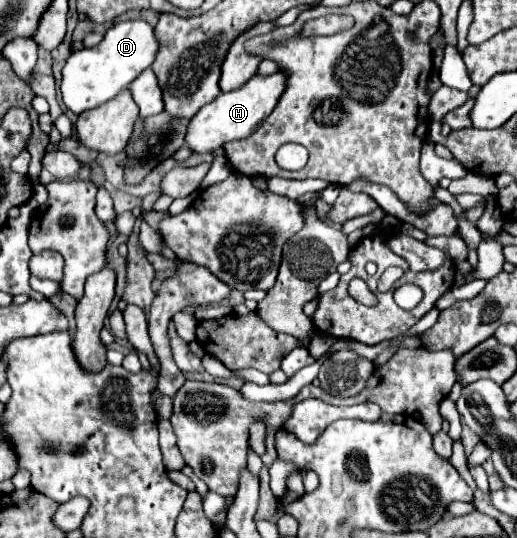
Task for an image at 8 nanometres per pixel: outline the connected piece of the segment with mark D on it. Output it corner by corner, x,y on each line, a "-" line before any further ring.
128,20
118,22
108,28
104,40
94,48
82,48
72,52
62,68
62,102
74,114
82,114
86,110
98,108
104,102
118,96
122,90
130,86
130,82
142,74
150,64
152,56
156,56
156,36
154,28
144,20

